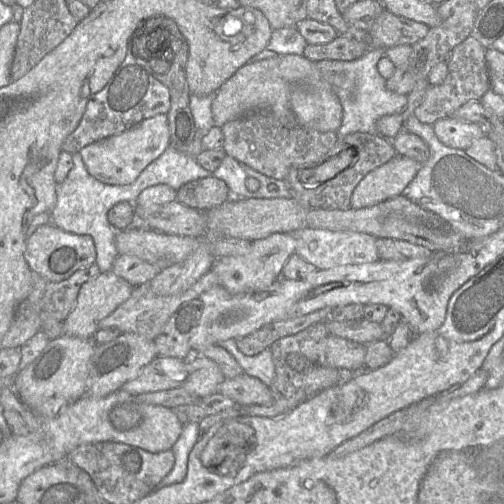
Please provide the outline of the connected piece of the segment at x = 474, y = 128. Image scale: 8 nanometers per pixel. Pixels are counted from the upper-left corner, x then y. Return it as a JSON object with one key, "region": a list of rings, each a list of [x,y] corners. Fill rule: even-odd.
{"region":[[[448,116],[436,121],[433,129],[439,140],[448,147],[465,150],[473,141],[485,137],[482,128],[473,122]]]}

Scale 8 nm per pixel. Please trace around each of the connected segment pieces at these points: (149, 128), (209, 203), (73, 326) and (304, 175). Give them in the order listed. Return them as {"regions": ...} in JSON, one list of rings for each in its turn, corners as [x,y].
{"regions":[[[[162,113],[144,119],[123,132],[90,143],[79,153],[91,176],[106,184],[125,185],[132,183],[150,162],[164,152],[169,144],[168,118]]],[[[213,175],[191,180],[176,190],[176,200],[202,212],[228,199],[230,192],[227,184]]],[[[112,270],[99,273],[82,284],[76,303],[63,322],[63,334],[83,339],[94,339],[98,323],[110,315],[131,294],[133,286]]],[[[349,148],[322,164],[300,170],[298,179],[305,187],[315,187],[350,167],[355,161],[356,151],[353,148]]]]}

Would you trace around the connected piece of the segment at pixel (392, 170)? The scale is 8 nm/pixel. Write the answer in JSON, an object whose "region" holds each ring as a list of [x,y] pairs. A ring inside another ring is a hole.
{"region":[[[396,155],[389,162],[369,172],[359,182],[351,197],[351,207],[370,207],[403,194],[420,167],[421,163],[418,161]]]}

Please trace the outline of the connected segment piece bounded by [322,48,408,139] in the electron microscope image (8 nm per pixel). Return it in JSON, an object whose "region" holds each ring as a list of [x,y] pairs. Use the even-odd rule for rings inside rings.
{"region":[[[369,48],[360,58],[353,61],[326,60],[322,67],[329,67],[336,75],[337,87],[343,107],[342,124],[337,131],[338,139],[355,132],[379,135],[377,121],[385,115],[401,113],[407,105],[407,95],[392,92],[386,88],[384,79],[378,69],[378,61],[386,54],[382,48]]]}

